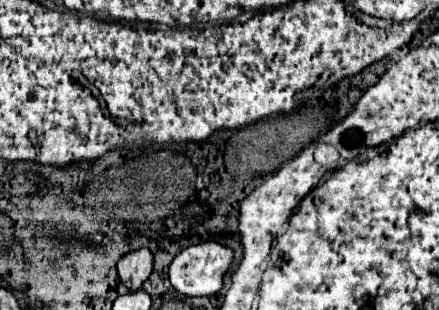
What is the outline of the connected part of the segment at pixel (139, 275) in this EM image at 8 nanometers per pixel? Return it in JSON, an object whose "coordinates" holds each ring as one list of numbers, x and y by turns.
{"coordinates":[[147,248,133,250,117,262,119,278,129,290,139,290,141,284,149,278,151,270,153,270,153,254]]}

